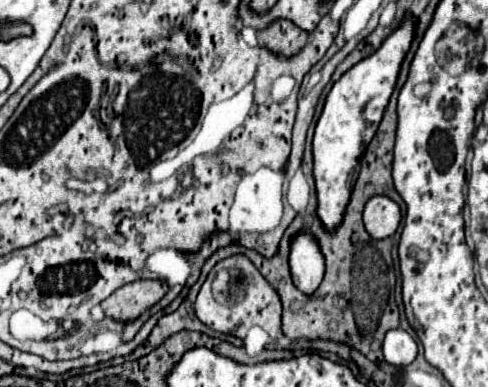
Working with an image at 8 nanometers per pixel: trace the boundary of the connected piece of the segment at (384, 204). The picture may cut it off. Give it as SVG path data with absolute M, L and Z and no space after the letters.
M375 195L365 205L363 223L373 239L387 239L397 231L401 223L399 205L385 195Z

